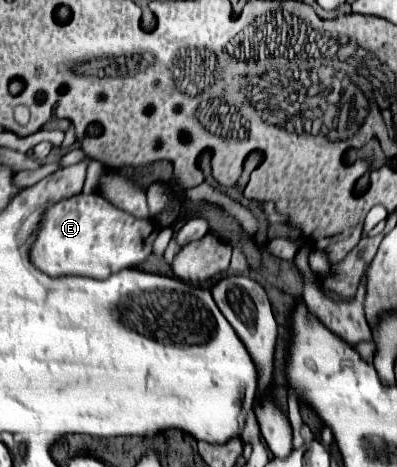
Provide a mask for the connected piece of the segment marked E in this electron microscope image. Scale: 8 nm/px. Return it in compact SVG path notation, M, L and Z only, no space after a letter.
M78 194L48 206L28 258L46 276L88 276L104 280L110 274L138 266L152 254L152 244L160 232L156 220L138 220L110 206L100 194Z

